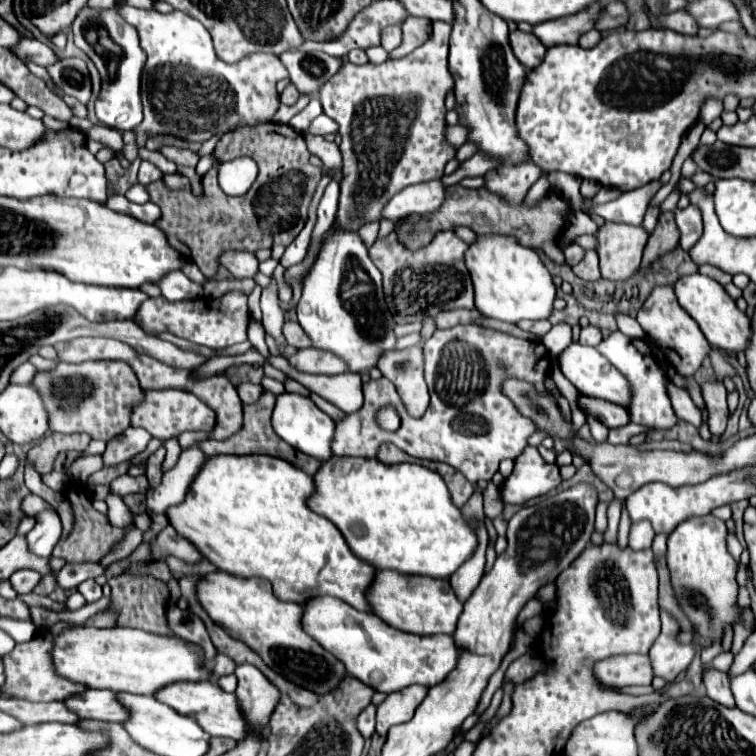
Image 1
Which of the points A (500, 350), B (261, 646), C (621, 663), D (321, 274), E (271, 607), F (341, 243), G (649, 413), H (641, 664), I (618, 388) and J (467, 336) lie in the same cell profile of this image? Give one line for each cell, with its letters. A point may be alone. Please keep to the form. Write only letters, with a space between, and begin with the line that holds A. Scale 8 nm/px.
A J
B E
C H
D F
G
I

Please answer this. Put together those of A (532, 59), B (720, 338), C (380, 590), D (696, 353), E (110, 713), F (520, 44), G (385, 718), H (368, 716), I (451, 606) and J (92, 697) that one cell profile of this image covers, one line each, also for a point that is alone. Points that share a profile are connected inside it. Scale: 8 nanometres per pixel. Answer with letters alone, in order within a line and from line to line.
A F
B
C I
D
E J
G
H

